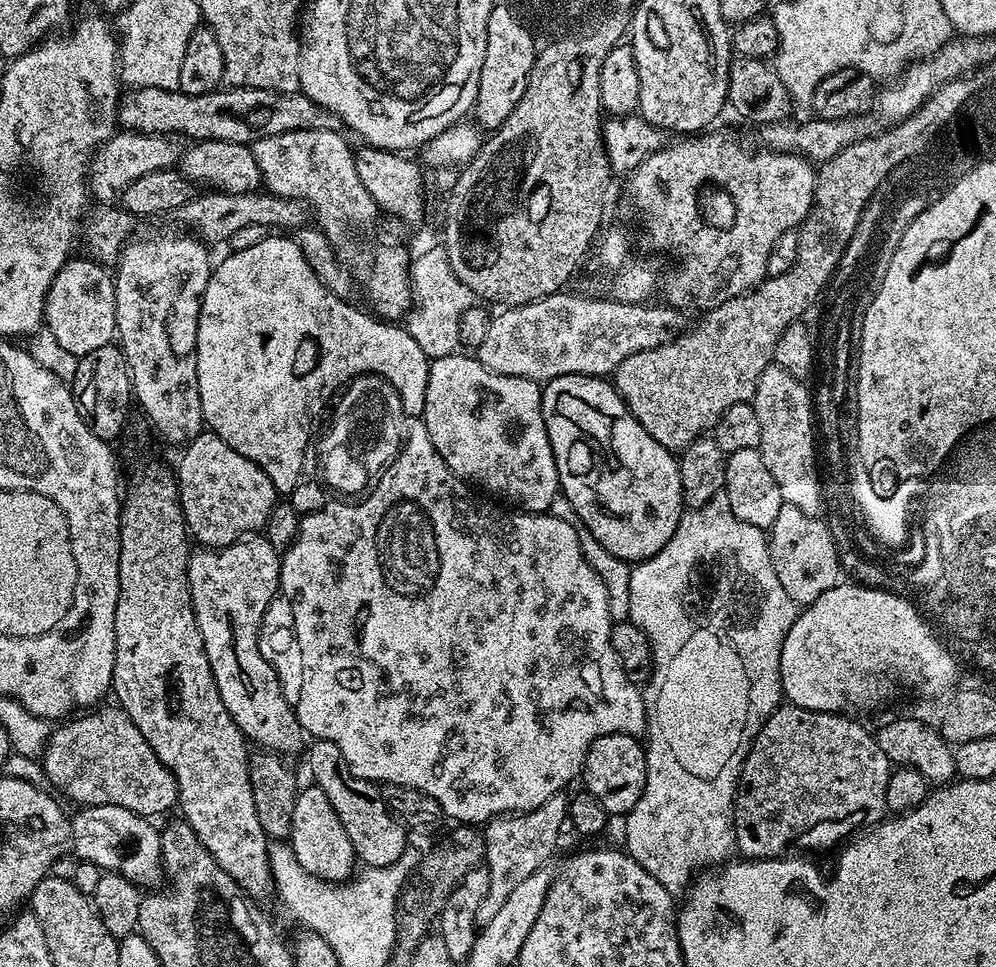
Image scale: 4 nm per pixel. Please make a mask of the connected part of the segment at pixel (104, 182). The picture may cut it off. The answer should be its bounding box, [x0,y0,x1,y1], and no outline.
[90,130,182,202]

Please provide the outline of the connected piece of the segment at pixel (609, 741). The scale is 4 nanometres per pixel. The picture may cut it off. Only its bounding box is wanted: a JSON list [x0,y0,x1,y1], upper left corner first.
[582,732,648,814]

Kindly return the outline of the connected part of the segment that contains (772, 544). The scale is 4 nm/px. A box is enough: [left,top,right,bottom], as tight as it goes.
[767,503,841,606]

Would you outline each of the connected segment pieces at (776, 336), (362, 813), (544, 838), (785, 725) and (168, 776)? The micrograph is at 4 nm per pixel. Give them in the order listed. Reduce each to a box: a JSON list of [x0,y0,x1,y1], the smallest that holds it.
[[614,78,972,450],[308,740,410,868],[477,794,569,926],[732,703,894,860],[42,707,178,818]]

